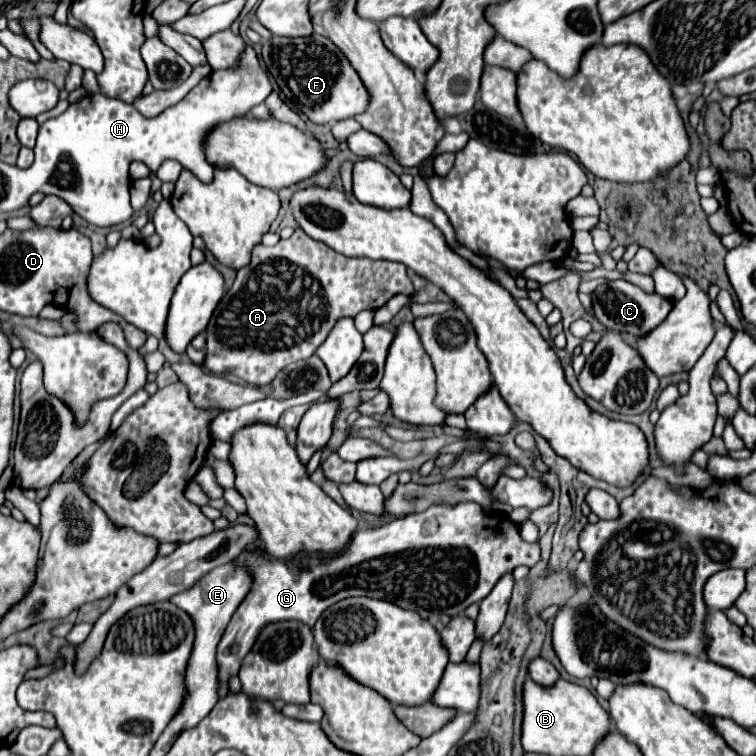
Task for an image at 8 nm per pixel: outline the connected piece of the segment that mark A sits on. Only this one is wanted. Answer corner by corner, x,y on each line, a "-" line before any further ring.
298,228
288,240
280,240
272,248
256,246
250,266
238,270
234,286
224,294
206,328
206,368
210,372
232,372
248,384
264,386
272,382
278,370
286,364
310,358
340,318
354,318
362,310
378,310
396,294
414,294
414,286
404,264
370,258
346,258
322,242
308,238

